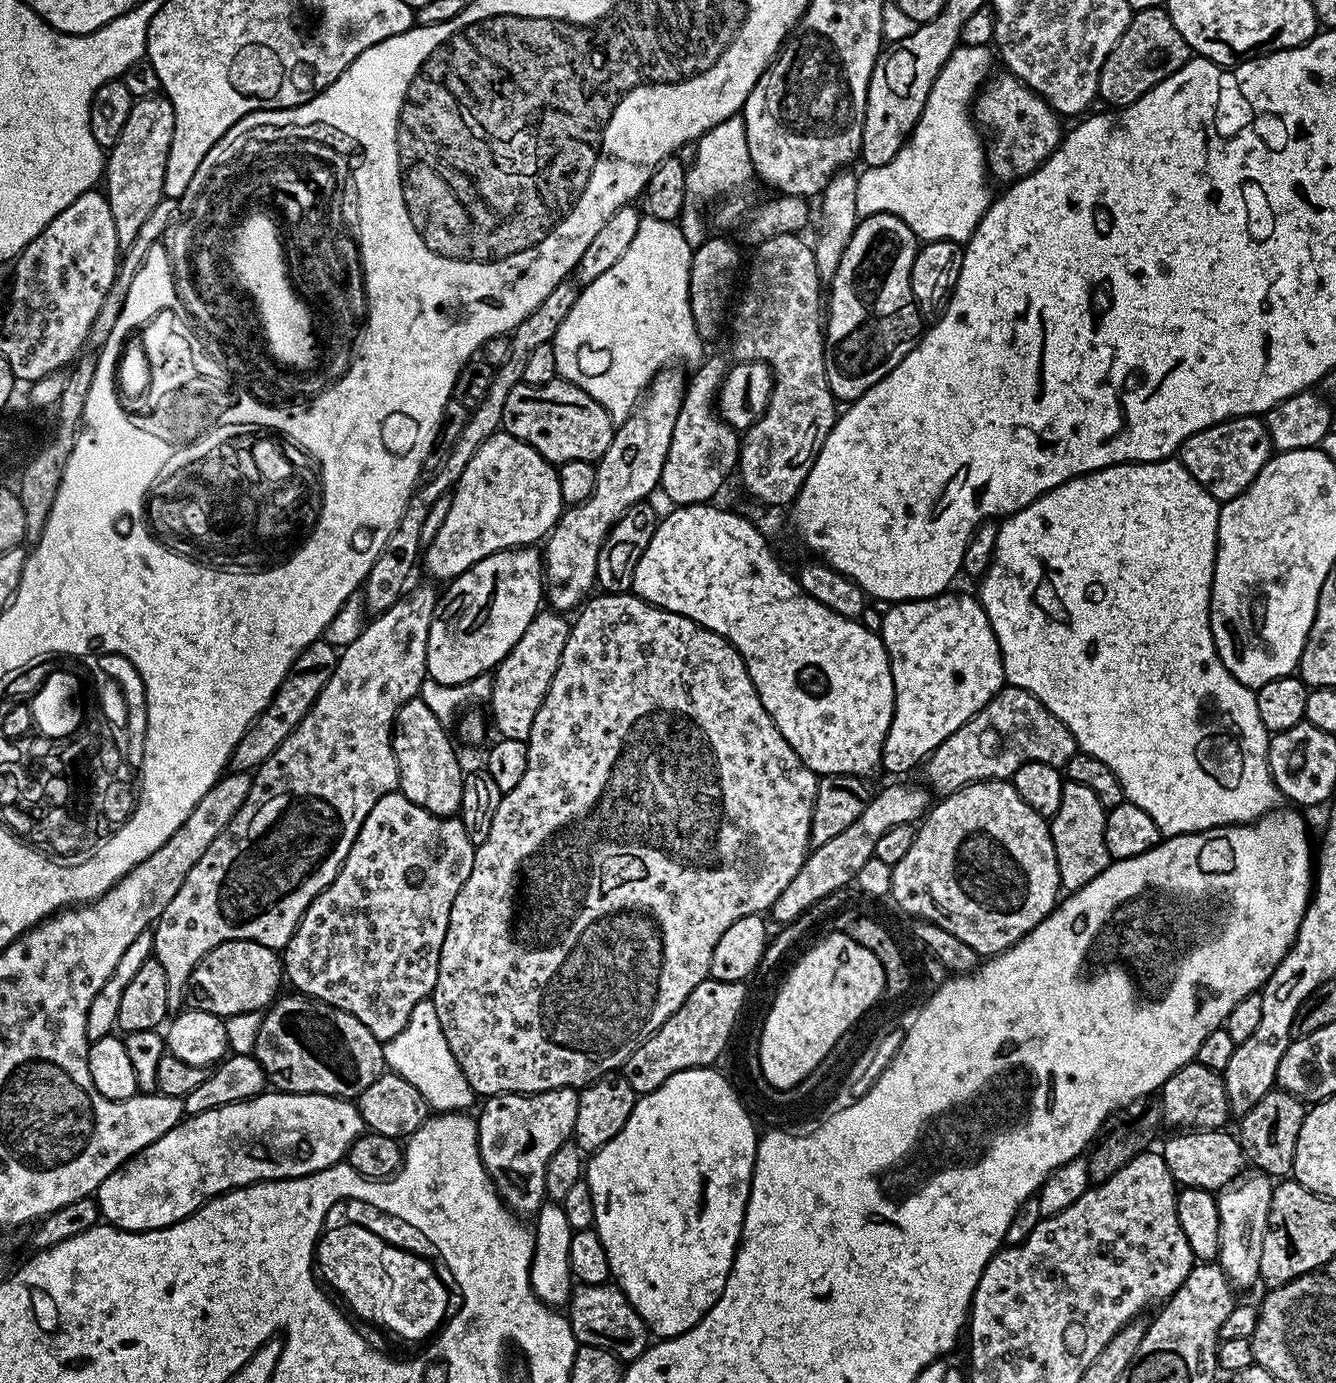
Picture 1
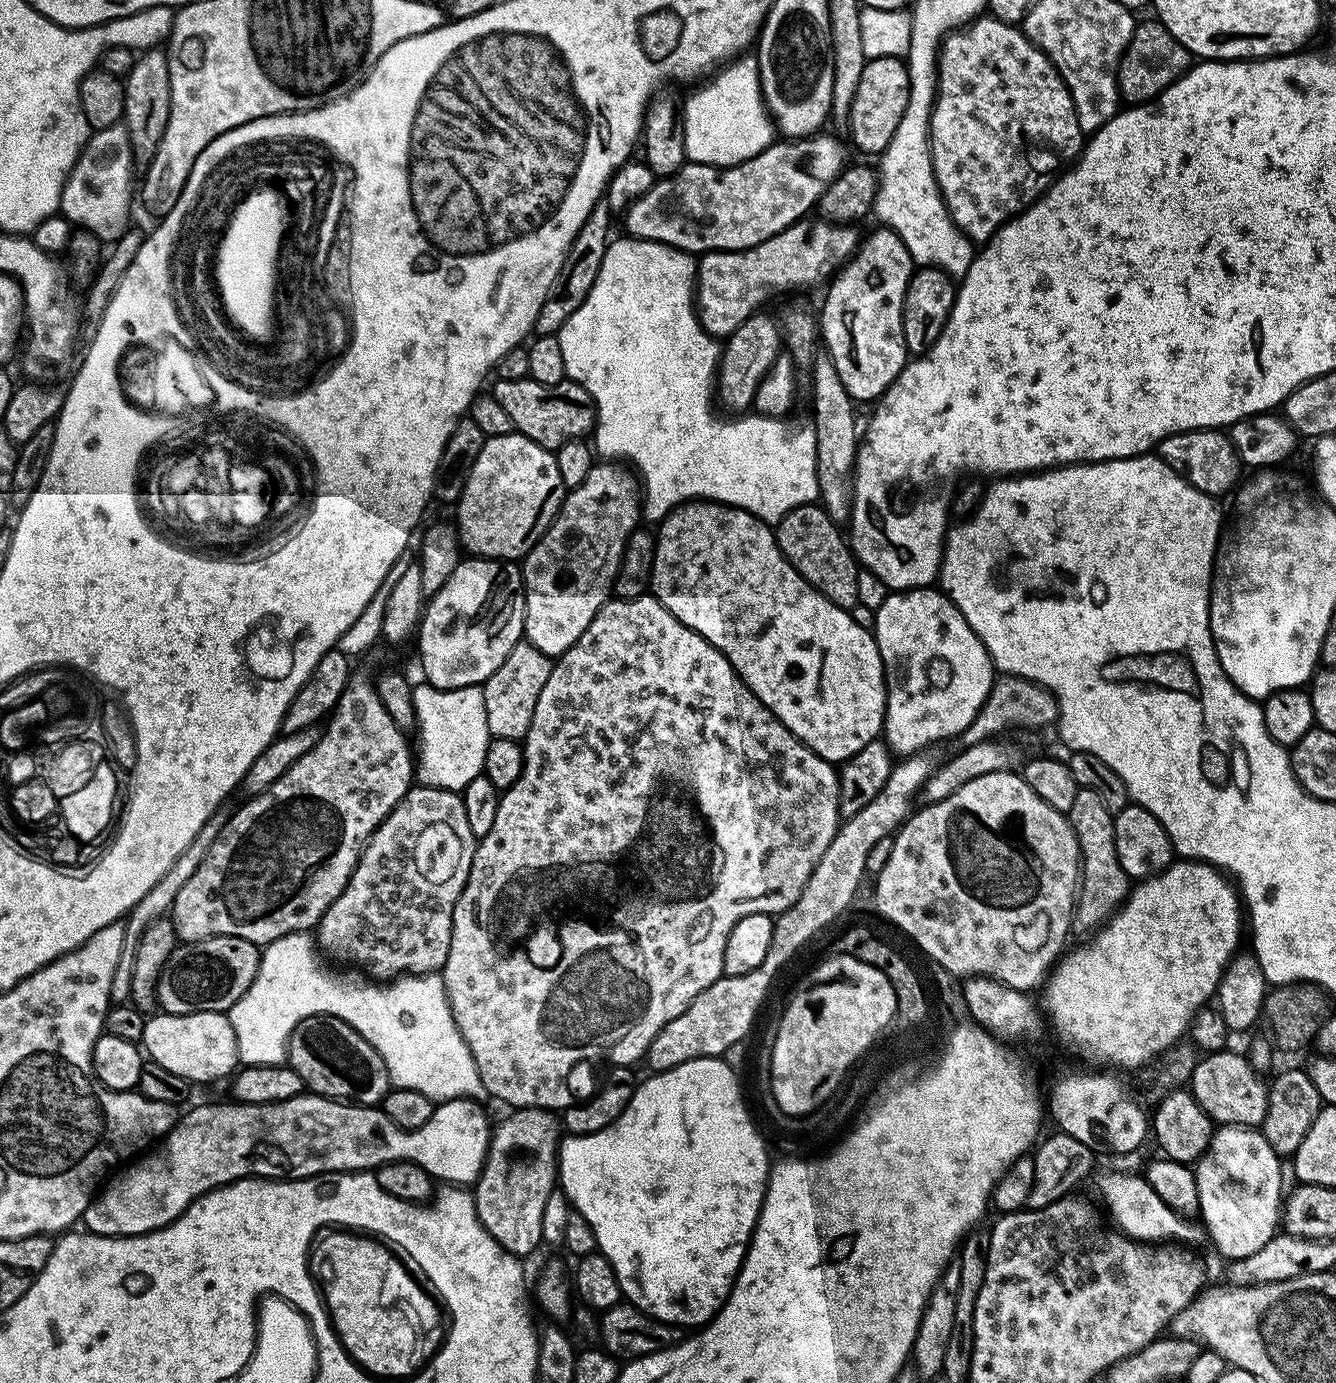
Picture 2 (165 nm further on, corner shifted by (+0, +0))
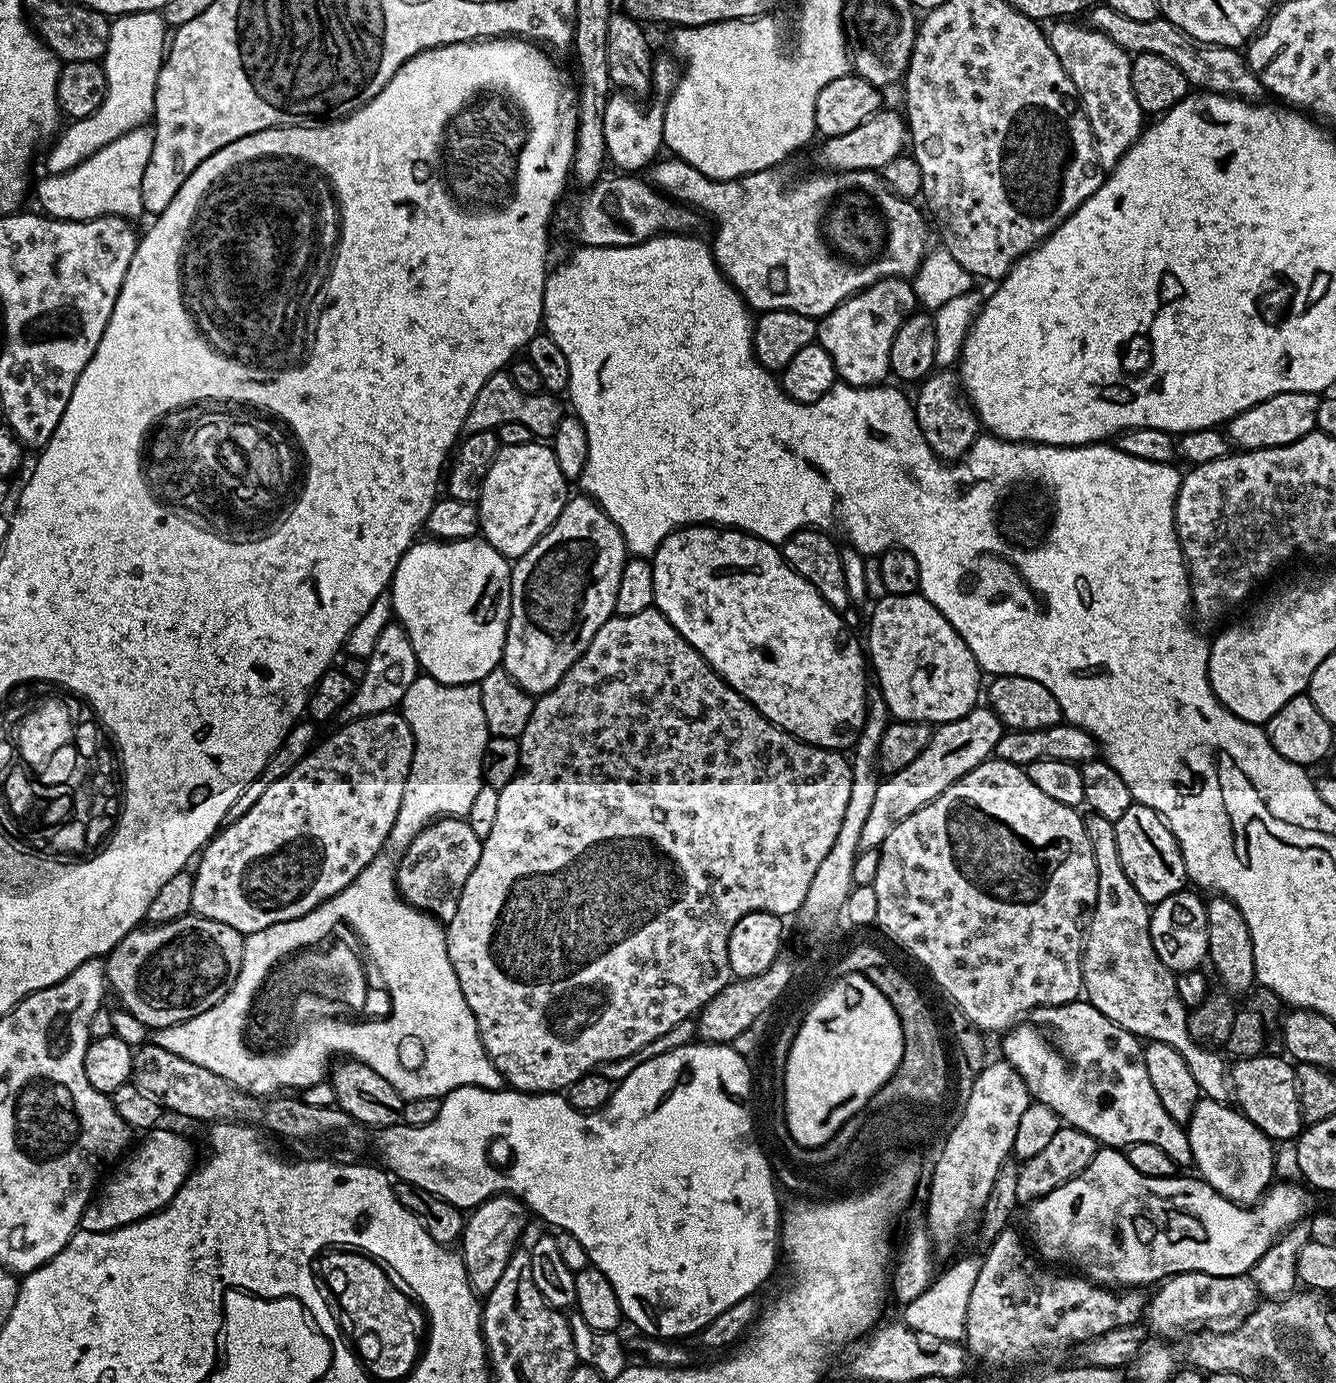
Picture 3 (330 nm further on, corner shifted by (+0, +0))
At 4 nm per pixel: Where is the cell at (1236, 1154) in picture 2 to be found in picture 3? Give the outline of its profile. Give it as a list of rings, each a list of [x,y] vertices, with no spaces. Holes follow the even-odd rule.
[[[1203,1097],[1192,1111],[1186,1131],[1193,1165],[1206,1184],[1241,1206],[1251,1206],[1263,1199],[1275,1177],[1275,1147],[1273,1141],[1239,1109]]]

